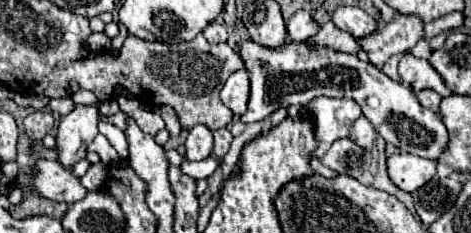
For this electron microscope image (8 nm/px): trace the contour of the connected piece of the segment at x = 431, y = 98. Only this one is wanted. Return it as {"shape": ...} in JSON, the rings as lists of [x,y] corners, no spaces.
{"shape":[[[432,89],[418,91],[418,93],[416,93],[416,97],[420,99],[420,105],[422,105],[422,107],[432,109],[432,111],[436,111],[436,109],[438,109],[438,105],[440,105],[440,101],[442,101],[442,97],[440,97],[436,91],[432,91]]]}

